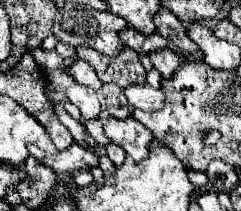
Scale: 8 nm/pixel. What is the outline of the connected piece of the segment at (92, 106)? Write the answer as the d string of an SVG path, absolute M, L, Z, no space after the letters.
M55 70L55 72L53 72L53 80L55 80L55 78L57 78L57 86L67 92L67 98L81 110L81 116L83 116L85 120L99 118L99 114L101 114L101 104L99 104L99 98L97 98L97 92L95 92L95 90L77 84L75 80L71 80L71 76L67 76L67 74L61 72L61 70Z

